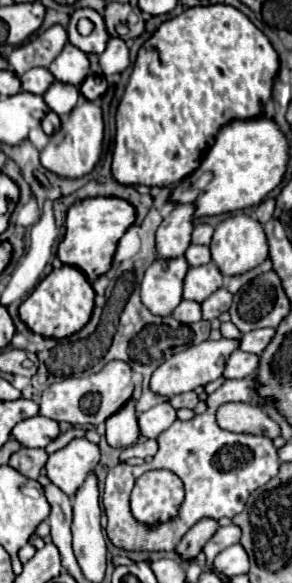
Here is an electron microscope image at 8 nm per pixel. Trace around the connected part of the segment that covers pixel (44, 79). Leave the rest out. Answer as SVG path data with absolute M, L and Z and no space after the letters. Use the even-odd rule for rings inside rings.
M32 68L20 76L20 82L22 90L32 94L44 94L44 90L48 90L48 86L54 82L54 76L46 68Z

